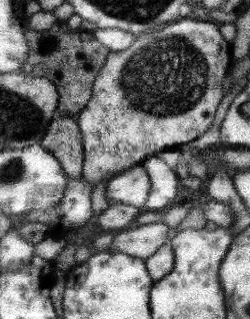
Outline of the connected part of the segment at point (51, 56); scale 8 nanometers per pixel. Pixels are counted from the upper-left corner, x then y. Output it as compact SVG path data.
M58 21L47 31L26 31L30 54L25 62L25 74L29 76L43 76L57 85L60 104L57 113L60 116L77 116L92 100L93 86L97 74L104 68L109 48L97 40L94 33L87 31L87 26L78 30L71 30L63 21Z

